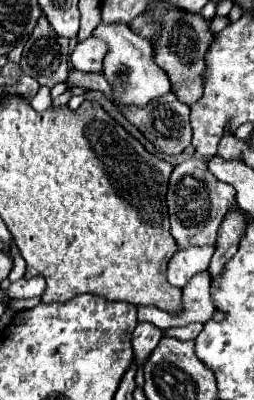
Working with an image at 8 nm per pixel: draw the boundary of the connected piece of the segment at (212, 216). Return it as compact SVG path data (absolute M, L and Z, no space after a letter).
M188 158L182 164L174 166L168 186L168 212L170 212L172 236L180 248L204 246L204 244L214 246L224 216L234 208L238 208L236 190L230 184L220 182L208 170L208 164L204 160Z

